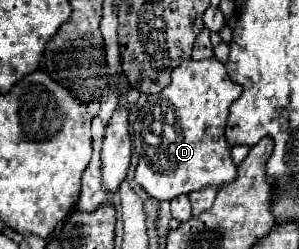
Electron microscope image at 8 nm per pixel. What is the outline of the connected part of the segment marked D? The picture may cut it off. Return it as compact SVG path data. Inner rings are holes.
M215 57L203 61L185 61L173 71L173 81L165 91L149 95L145 107L139 111L133 123L133 149L139 157L135 181L157 201L171 201L177 195L189 195L205 187L221 187L233 183L237 167L231 161L231 145L225 139L225 125L229 105L241 95L241 85L233 83L225 71L225 65Z

